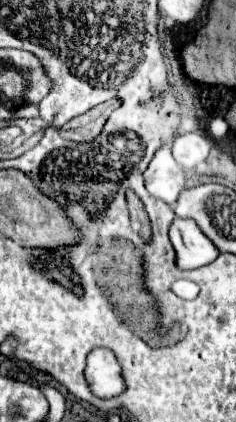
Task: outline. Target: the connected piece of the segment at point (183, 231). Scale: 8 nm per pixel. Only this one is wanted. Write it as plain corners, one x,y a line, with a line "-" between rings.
174,218
170,226
170,242
176,250
176,266
180,270
194,270
210,264
220,254
214,244
202,234
194,220

